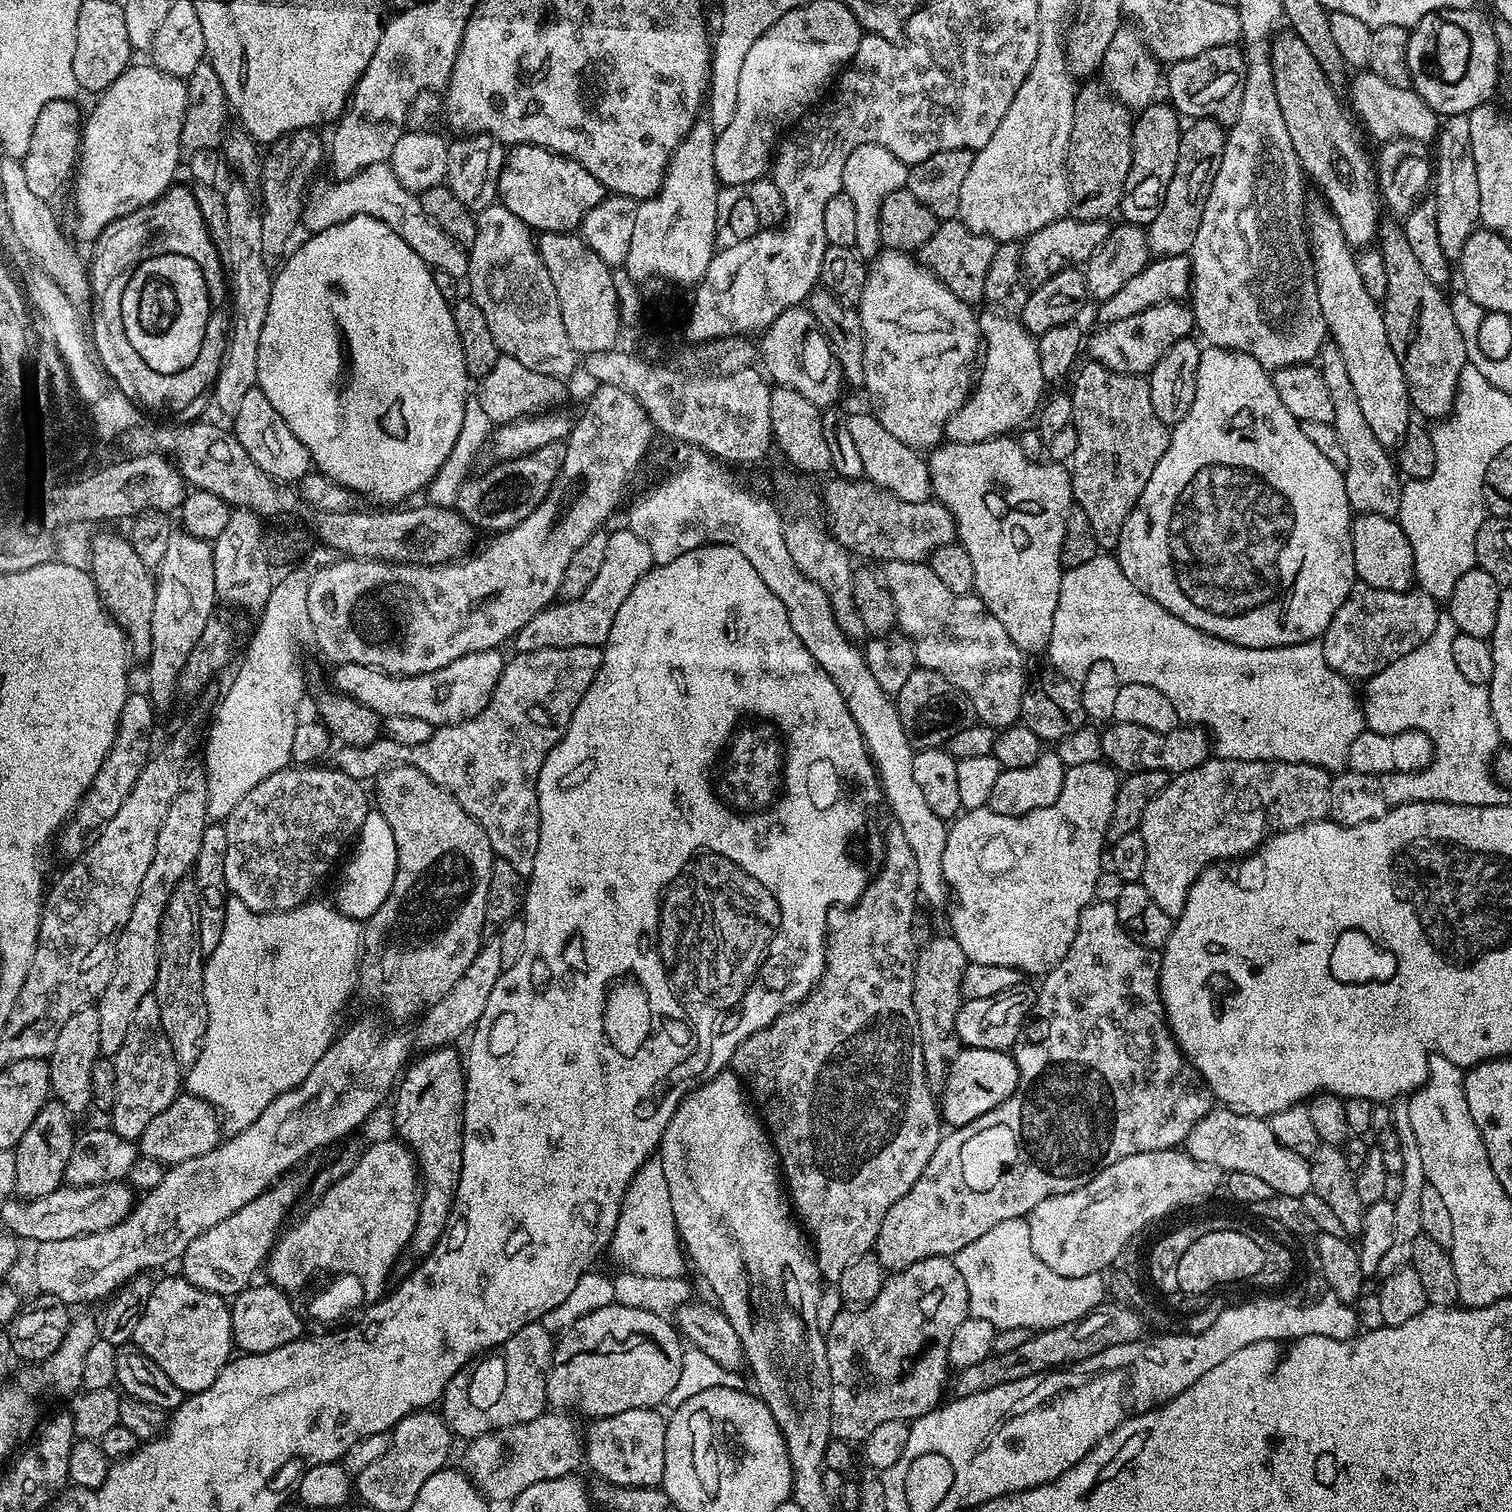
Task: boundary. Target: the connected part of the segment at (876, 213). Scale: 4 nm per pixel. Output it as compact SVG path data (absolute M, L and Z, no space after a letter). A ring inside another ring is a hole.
M863 144L858 146L846 158L846 166L842 170L842 191L854 202L854 210L858 213L855 216L857 222L857 239L855 249L861 257L872 258L881 251L880 242L880 211L882 202L890 198L898 189L905 187L908 182L909 165L904 164L886 146L877 144Z

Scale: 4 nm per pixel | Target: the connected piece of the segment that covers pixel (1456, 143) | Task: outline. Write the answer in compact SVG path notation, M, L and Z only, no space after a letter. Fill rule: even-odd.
M1467 116L1447 117L1436 133L1434 199L1438 210L1438 238L1442 242L1442 250L1449 258L1459 257L1462 246L1466 246L1466 238L1470 238L1470 234L1480 224L1478 166L1474 166L1474 146L1470 142L1470 122Z

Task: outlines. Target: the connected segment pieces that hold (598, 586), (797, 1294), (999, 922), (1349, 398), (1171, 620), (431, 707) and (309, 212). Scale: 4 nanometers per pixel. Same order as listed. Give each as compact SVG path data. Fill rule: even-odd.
M627 530L612 532L606 546L606 558L602 570L594 582L578 598L553 602L542 609L514 637L516 652L533 652L543 648L565 648L566 646L602 646L608 640L610 626L614 626L614 614L626 602L630 590L654 567L650 546L638 538L638 534Z
M731 1070L719 1072L714 1078L697 1083L681 1100L678 1110L674 1110L674 1118L666 1126L666 1130L660 1139L658 1159L662 1164L666 1183L670 1190L670 1203L673 1207L674 1222L677 1226L677 1234L687 1259L704 1275L706 1283L712 1287L716 1300L724 1312L719 1312L712 1304L696 1304L689 1302L677 1308L674 1313L674 1324L681 1337L689 1345L693 1344L708 1360L713 1360L720 1368L732 1372L744 1364L744 1356L748 1359L748 1368L756 1379L755 1391L758 1393L764 1405L774 1414L774 1422L778 1422L778 1430L782 1430L782 1438L788 1447L788 1457L792 1467L793 1493L817 1492L823 1493L822 1474L824 1473L824 1455L826 1446L834 1439L832 1434L832 1415L830 1414L830 1394L832 1383L830 1382L830 1366L826 1354L826 1336L818 1326L818 1302L822 1291L822 1277L816 1265L816 1253L805 1229L798 1223L794 1215L794 1209L786 1199L785 1189L782 1187L782 1169L776 1155L776 1146L772 1142L771 1135L762 1123L757 1109L750 1103L749 1093L746 1091L741 1079Z
M1086 762L1086 766L1074 766L1064 773L1062 782L1062 794L1050 806L1042 810L1034 810L1025 816L1007 816L998 814L990 807L970 808L961 811L951 821L946 838L946 848L942 850L942 874L944 881L948 883L948 891L951 899L956 900L956 909L952 912L951 935L955 936L958 946L968 955L973 964L985 964L986 966L1010 966L1016 968L1022 974L1028 972L1040 972L1046 974L1070 950L1070 942L1074 942L1074 934L1078 930L1078 918L1086 905L1097 899L1096 887L1100 884L1100 859L1106 856L1106 841L1108 839L1108 827L1110 818L1114 814L1114 798L1118 794L1118 786L1121 777L1115 768L1107 762Z
M1325 343L1320 350L1318 367L1322 378L1326 378L1326 386L1330 389L1330 398L1334 401L1338 439L1342 442L1342 450L1346 450L1346 466L1343 473L1346 498L1350 502L1353 513L1365 512L1399 517L1401 473L1389 451L1378 442L1378 438L1374 438L1374 430L1370 430L1370 425L1366 423L1358 398L1354 395L1354 385L1350 383L1350 374L1346 371L1342 350L1338 350L1338 346L1334 343Z
M1098 554L1090 558L1090 562L1082 562L1082 566L1074 566L1067 569L1060 577L1060 593L1058 594L1058 610L1054 610L1054 630L1050 630L1050 642L1046 649L1047 663L1055 668L1065 680L1069 682L1079 682L1086 678L1086 670L1094 666L1094 662L1110 662L1114 670L1118 670L1118 678L1121 684L1133 684L1142 682L1142 686L1154 686L1154 690L1162 690L1166 698L1170 698L1174 710L1178 710L1178 718L1188 726L1203 728L1210 737L1211 747L1215 755L1222 760L1277 760L1278 762L1294 762L1295 764L1309 764L1325 768L1329 774L1339 774L1348 767L1348 755L1350 745L1354 743L1354 738L1366 730L1364 723L1364 710L1361 697L1350 683L1347 676L1338 674L1326 662L1323 643L1315 640L1305 640L1301 644L1294 646L1282 646L1281 648L1243 648L1237 644L1226 642L1217 636L1206 634L1186 622L1182 618L1174 618L1170 610L1158 606L1154 598L1142 594L1126 574L1122 574L1122 566L1112 554Z
M495 648L471 652L462 658L454 658L450 666L442 666L417 676L390 676L370 666L338 664L335 665L336 673L333 674L331 683L335 691L354 697L359 704L374 710L382 718L422 718L433 726L460 724L474 718L490 702L506 663L506 656L502 653Z
M385 162L375 164L374 166L366 166L366 170L355 172L352 176L346 176L335 181L337 184L324 184L316 193L307 201L306 207L302 212L303 227L308 227L309 233L321 232L330 226L338 226L342 222L346 222L355 216L369 216L375 220L386 222L386 226L390 226L390 230L394 230L394 234L398 234L398 238L402 238L402 242L406 242L406 246L410 246L410 250L414 250L414 254L418 254L418 258L422 258L422 262L426 262L428 267L437 271L445 272L455 278L455 280L463 281L468 275L468 252L455 244L446 233L440 229L431 218L426 214L426 210L422 210L422 202L419 195L410 190L406 190L406 186L402 186L402 182L398 182L398 178L394 178L391 163Z

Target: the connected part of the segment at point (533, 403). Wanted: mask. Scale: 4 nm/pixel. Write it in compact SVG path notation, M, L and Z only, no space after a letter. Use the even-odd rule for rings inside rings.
M501 355L500 360L494 362L494 370L490 370L490 374L486 374L478 381L478 398L482 402L482 410L486 410L486 418L490 418L493 425L499 426L563 405L560 403L568 396L564 384L563 379L543 376L522 366L522 362Z

